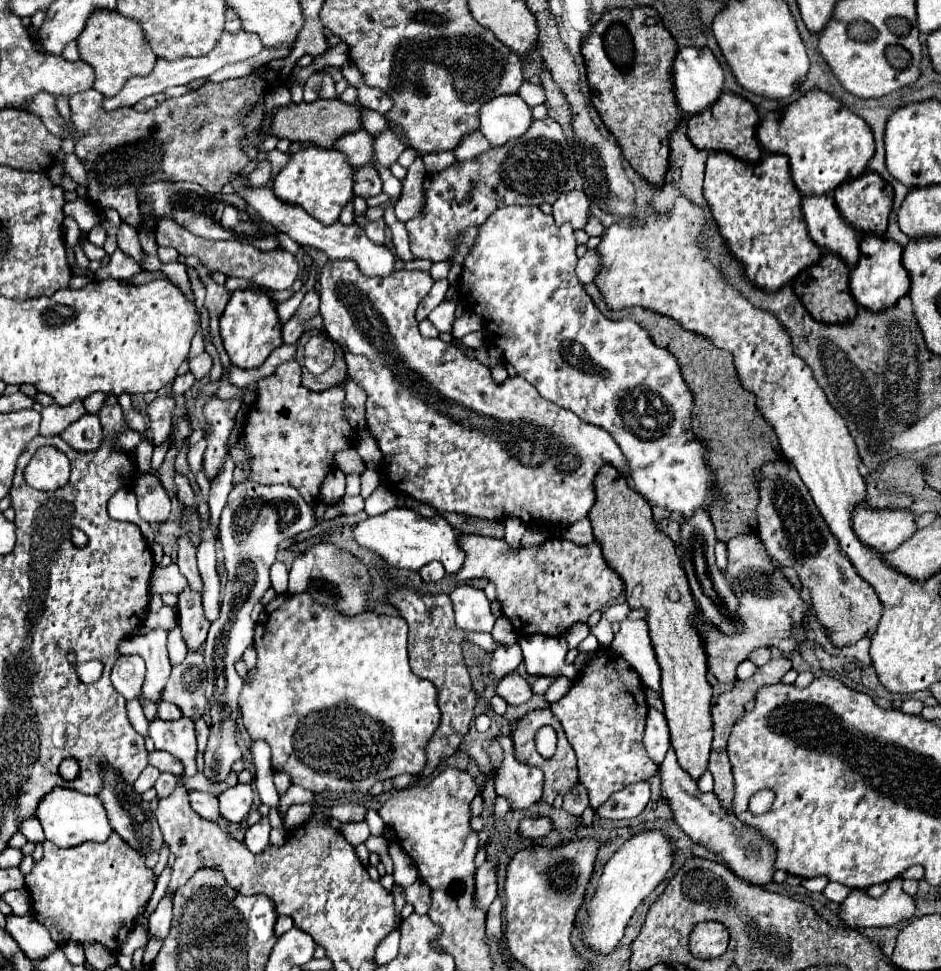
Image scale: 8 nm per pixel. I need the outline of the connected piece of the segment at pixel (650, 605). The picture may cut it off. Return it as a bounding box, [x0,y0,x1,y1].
[589,464,713,780]

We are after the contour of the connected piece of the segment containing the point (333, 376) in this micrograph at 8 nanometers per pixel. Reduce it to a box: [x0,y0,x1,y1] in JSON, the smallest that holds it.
[303,346,347,392]

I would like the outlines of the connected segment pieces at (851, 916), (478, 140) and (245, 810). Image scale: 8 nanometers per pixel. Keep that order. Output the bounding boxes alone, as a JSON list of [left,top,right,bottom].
[[839,878,915,928],[453,130,491,160],[219,784,253,822]]

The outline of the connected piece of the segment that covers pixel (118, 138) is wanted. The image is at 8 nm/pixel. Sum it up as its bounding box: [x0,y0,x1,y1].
[69,76,267,228]

